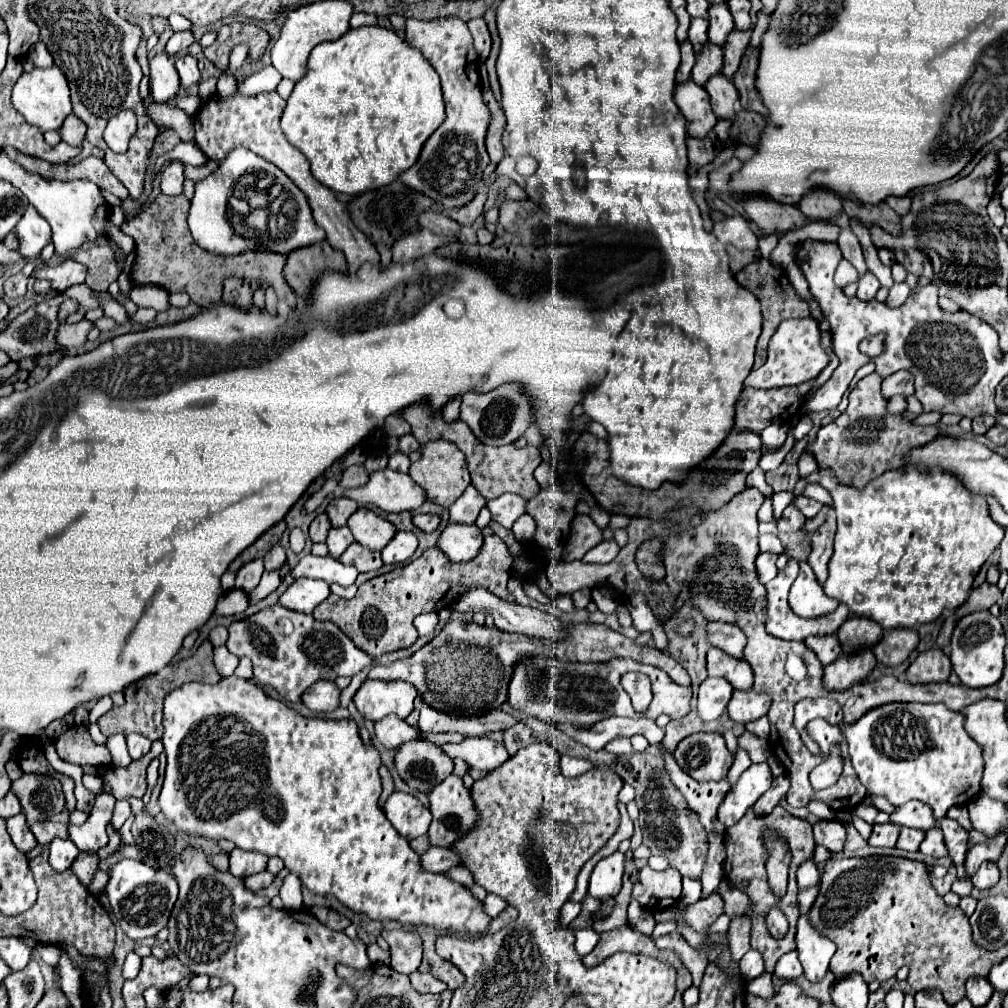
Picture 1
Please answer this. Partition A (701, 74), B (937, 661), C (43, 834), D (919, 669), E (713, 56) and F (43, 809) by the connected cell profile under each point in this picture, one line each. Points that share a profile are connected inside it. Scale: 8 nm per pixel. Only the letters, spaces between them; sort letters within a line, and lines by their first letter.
A E
B D
C
F

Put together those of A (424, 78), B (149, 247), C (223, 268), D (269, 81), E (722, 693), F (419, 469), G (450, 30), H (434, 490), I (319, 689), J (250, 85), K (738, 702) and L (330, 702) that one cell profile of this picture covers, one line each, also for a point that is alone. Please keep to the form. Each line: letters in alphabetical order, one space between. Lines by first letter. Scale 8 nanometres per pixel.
A
B C
D J
E
F H
G
I L
K

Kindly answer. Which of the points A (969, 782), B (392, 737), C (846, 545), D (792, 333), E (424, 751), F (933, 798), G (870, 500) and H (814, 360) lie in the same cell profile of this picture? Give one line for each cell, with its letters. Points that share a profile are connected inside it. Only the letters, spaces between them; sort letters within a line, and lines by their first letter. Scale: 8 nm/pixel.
A F
B
C G
D H
E

